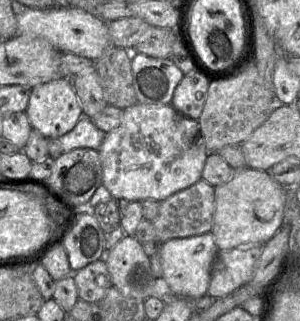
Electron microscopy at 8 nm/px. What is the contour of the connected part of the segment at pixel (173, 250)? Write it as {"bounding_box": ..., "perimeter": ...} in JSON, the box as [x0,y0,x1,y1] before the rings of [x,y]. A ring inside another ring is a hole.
{"bounding_box":[160,232,219,301],"perimeter":[[[211,232],[192,237],[174,238],[160,248],[162,278],[179,297],[196,301],[207,294],[211,271],[219,249]]]}

